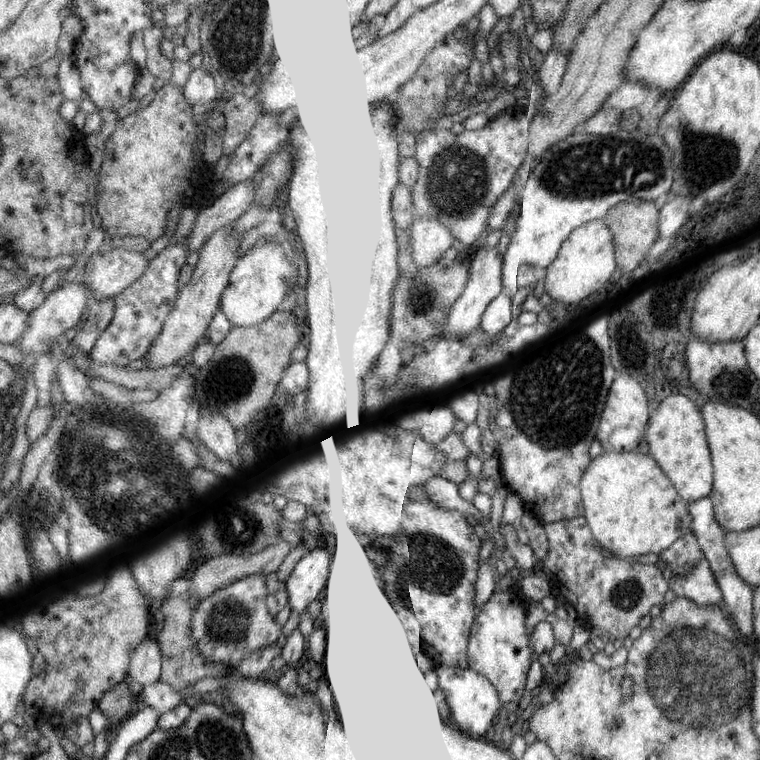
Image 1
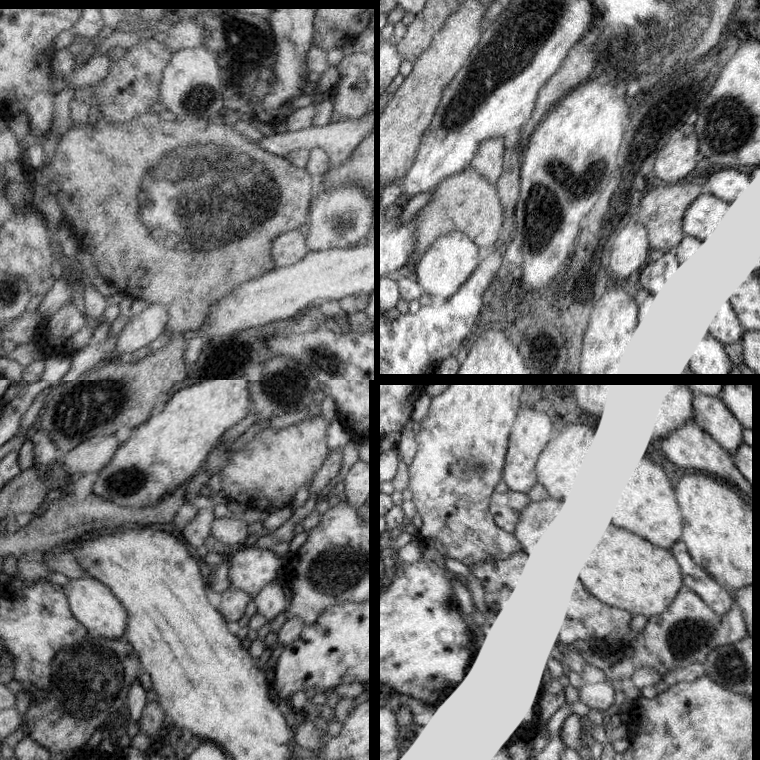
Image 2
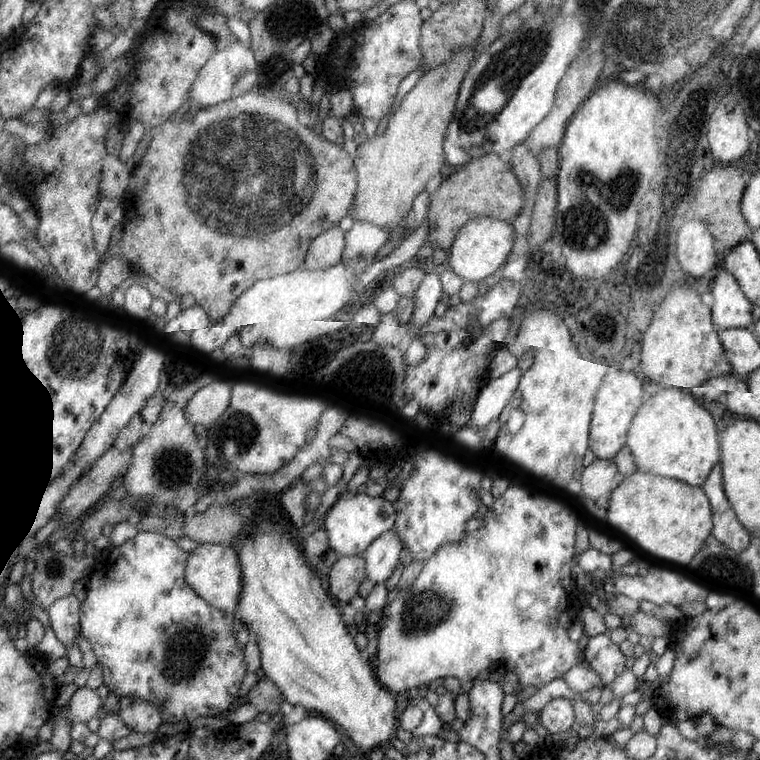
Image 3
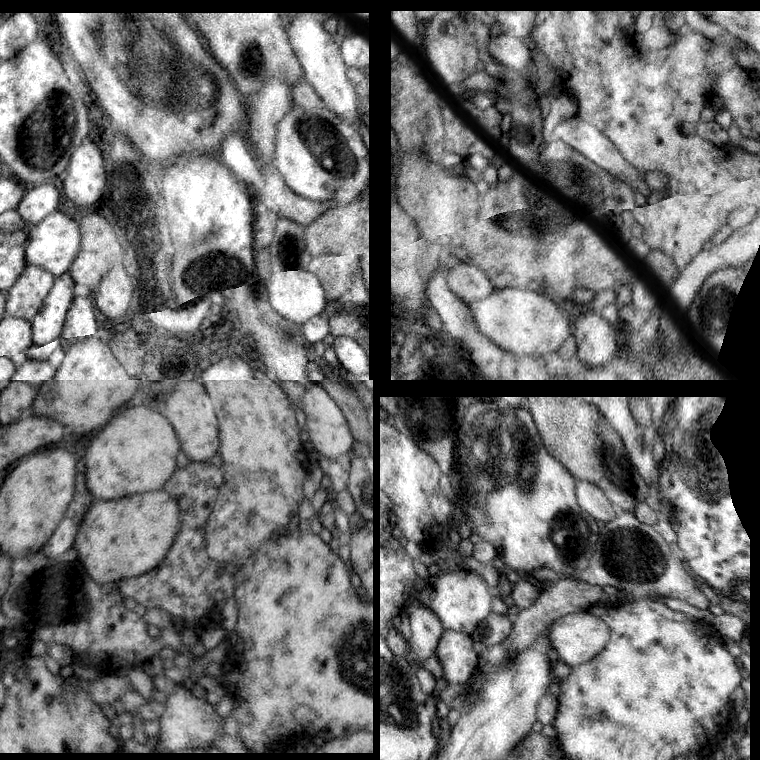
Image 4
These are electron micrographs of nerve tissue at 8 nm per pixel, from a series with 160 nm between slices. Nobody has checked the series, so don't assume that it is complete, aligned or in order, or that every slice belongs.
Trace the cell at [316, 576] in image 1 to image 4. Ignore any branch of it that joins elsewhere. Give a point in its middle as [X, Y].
[461, 599]

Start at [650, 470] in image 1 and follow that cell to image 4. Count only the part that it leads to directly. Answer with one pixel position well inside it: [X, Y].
[126, 537]

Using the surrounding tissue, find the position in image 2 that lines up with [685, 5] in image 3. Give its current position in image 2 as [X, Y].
[655, 36]

